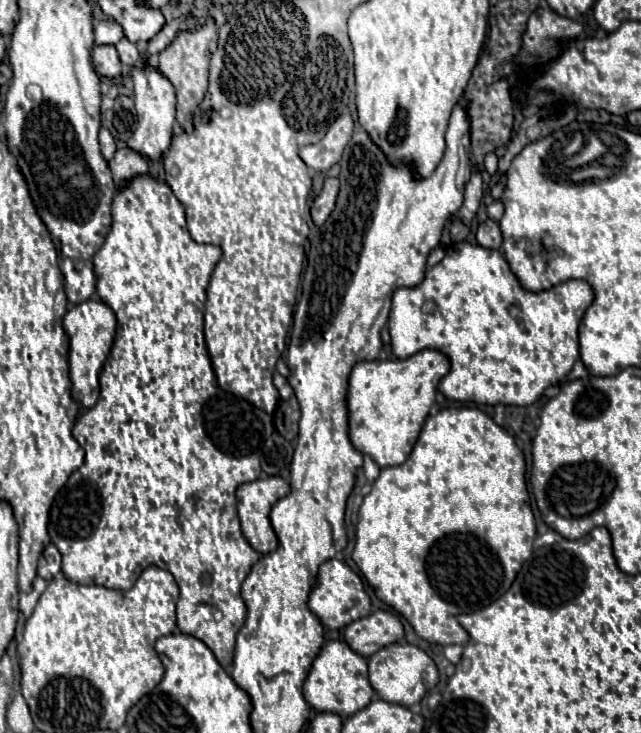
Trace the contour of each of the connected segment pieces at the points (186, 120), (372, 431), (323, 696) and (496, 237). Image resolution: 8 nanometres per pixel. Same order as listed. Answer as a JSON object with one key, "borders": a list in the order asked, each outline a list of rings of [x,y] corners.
{"borders":[[[[210,18],[196,32],[180,32],[176,36],[176,40],[158,54],[156,68],[160,68],[160,74],[166,76],[172,82],[172,86],[176,88],[176,98],[178,98],[176,122],[180,124],[180,128],[184,132],[192,132],[194,110],[204,100],[204,94],[208,88],[208,64],[210,64],[210,56],[216,48],[216,42],[218,42],[218,30],[214,26],[214,20]]],[[[420,350],[398,362],[358,362],[348,380],[348,432],[354,448],[368,454],[380,468],[404,464],[430,414],[438,382],[448,370],[450,360],[438,350]]],[[[330,640],[312,664],[312,670],[304,682],[304,698],[316,710],[336,712],[340,716],[352,716],[360,708],[366,708],[374,698],[374,688],[368,682],[366,658],[352,652],[344,640]]],[[[492,218],[480,222],[478,230],[476,230],[476,240],[480,246],[484,248],[492,248],[492,250],[498,250],[502,246],[502,240],[500,240],[500,226],[498,222],[494,222]]]]}

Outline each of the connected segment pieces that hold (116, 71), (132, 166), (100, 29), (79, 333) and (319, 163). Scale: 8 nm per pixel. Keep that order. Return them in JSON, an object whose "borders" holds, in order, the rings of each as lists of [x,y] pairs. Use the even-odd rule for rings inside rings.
{"borders":[[[[94,46],[92,66],[100,76],[106,76],[106,78],[118,78],[122,72],[122,64],[114,46]]],[[[120,148],[110,160],[110,170],[114,184],[118,188],[124,188],[124,184],[128,184],[132,176],[142,176],[148,172],[148,160],[130,148]]],[[[114,20],[94,22],[94,42],[96,44],[116,44],[122,38],[122,28]]],[[[86,300],[72,306],[64,320],[64,330],[70,338],[70,378],[72,378],[72,396],[84,406],[92,408],[100,396],[98,378],[104,366],[104,360],[112,348],[116,336],[116,314],[102,300]]],[[[346,112],[330,126],[326,136],[318,144],[300,148],[302,162],[316,172],[328,172],[342,158],[342,150],[348,144],[352,130],[354,130],[354,120]]]]}

